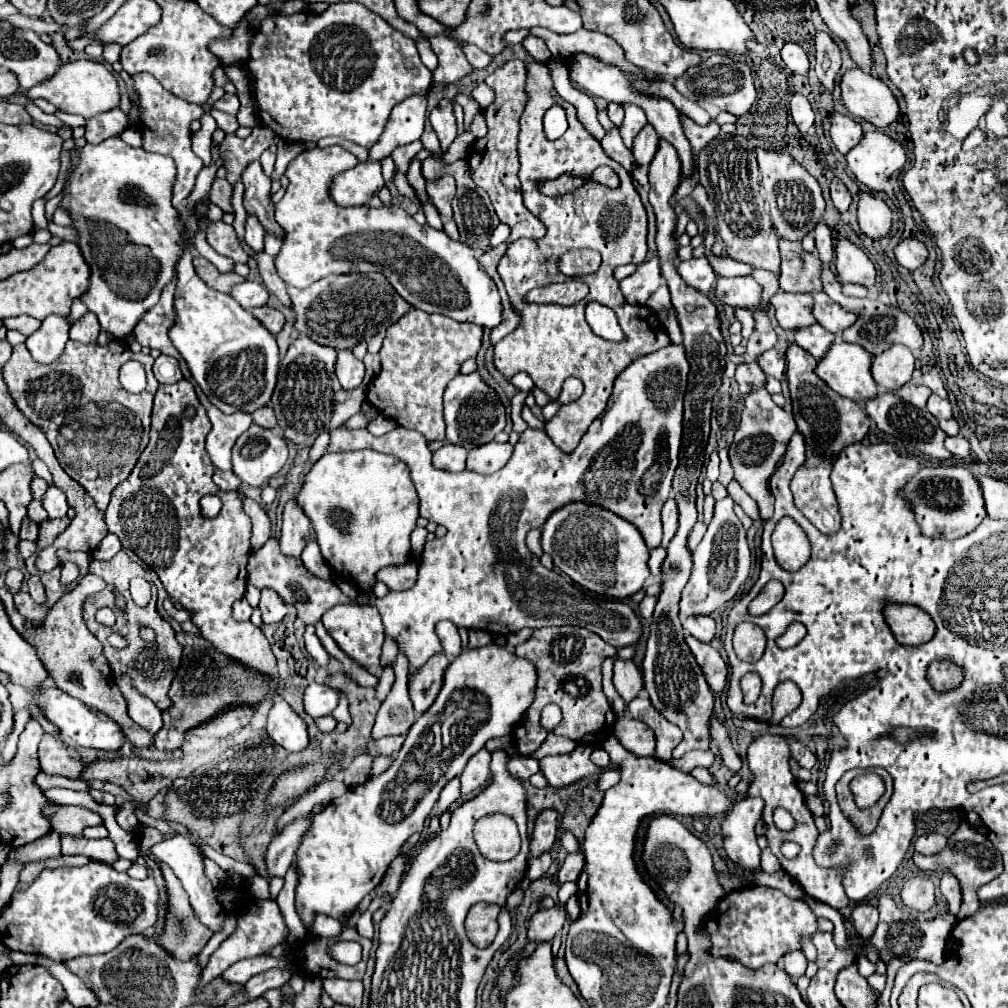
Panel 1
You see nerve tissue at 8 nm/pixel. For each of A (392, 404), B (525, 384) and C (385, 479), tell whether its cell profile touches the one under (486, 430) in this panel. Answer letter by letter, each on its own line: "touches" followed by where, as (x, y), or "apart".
A: touches (442, 405)
B: apart
C: apart

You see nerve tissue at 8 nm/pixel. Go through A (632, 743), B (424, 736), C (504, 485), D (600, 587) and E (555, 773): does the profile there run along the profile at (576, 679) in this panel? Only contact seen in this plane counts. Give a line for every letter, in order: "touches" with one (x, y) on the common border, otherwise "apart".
A: touches (613, 727)
B: touches (534, 688)
C: touches (582, 627)
D: apart
E: touches (586, 743)

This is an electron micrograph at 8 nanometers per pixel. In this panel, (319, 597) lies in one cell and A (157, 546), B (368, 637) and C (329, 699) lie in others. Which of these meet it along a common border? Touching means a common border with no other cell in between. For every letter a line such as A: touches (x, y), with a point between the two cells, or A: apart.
A: touches (246, 566)
B: touches (333, 606)
C: apart

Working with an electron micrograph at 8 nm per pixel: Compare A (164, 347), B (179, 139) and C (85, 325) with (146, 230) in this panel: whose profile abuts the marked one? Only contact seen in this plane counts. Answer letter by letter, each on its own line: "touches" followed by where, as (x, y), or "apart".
A: touches (152, 306)
B: touches (174, 176)
C: touches (96, 317)

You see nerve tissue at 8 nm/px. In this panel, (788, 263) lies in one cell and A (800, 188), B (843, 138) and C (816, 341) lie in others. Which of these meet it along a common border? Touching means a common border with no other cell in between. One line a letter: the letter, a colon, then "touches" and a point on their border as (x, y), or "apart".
A: touches (789, 239)
B: apart
C: apart

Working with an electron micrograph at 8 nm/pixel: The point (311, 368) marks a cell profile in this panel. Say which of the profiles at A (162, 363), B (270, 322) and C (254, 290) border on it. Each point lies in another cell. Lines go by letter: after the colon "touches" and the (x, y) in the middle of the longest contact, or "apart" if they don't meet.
A: apart
B: apart
C: apart

